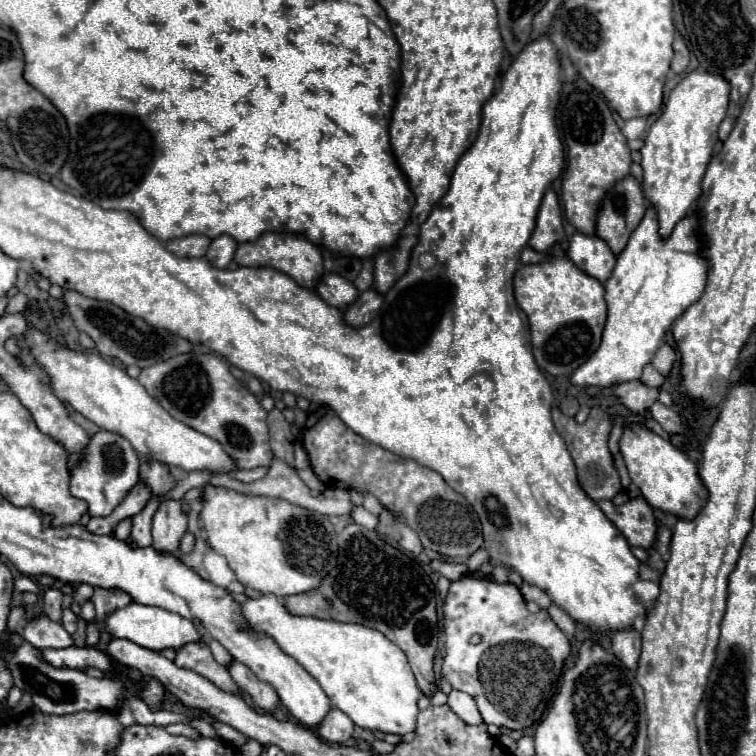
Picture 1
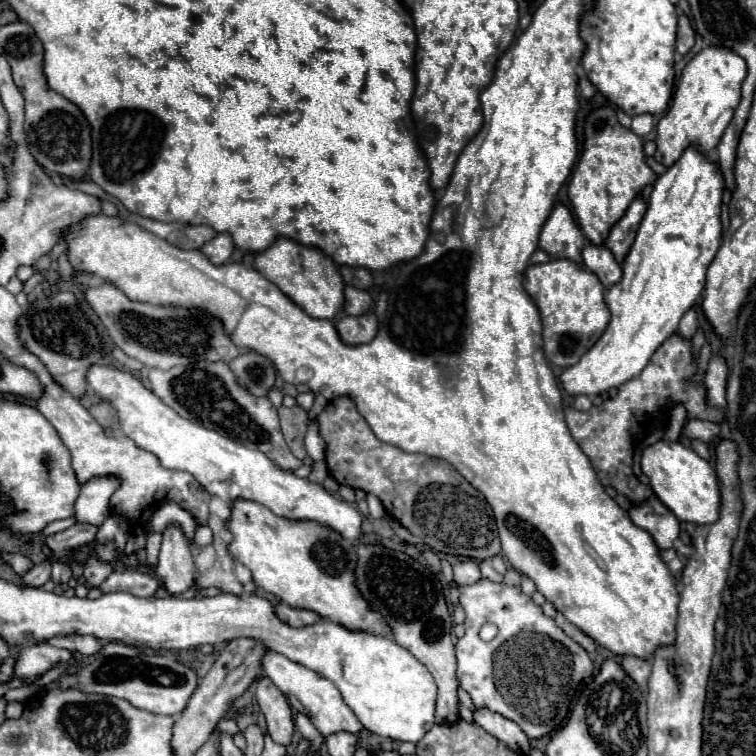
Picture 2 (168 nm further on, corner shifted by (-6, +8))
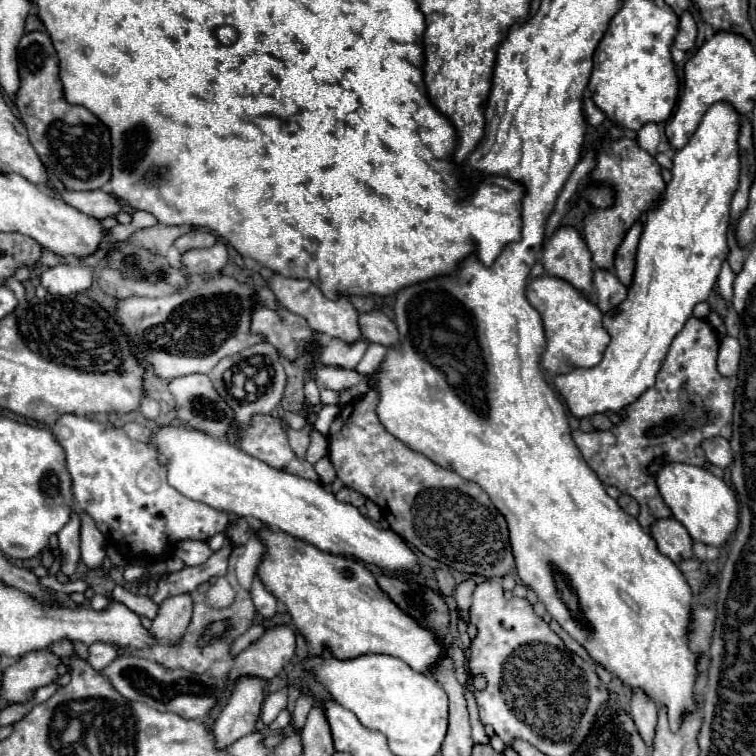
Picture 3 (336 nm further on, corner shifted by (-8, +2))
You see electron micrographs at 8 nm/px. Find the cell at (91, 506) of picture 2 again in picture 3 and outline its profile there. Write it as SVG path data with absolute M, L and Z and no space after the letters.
M79 513L81 517L81 561L89 569L101 569L105 559L105 535L85 517L85 513Z

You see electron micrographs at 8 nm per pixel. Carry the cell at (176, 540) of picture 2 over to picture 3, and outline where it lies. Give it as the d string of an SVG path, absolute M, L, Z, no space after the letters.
M189 595L169 597L169 601L163 601L159 615L153 619L153 625L149 629L151 637L167 645L177 645L183 639L185 629L189 625L191 609L193 609L193 601Z

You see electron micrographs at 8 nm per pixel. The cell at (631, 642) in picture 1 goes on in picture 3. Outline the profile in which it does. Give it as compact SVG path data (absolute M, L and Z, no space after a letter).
M633 689L631 717L635 721L637 733L641 735L645 745L651 749L653 737L655 737L655 725L657 725L657 705L653 705L653 701L645 697L645 693L637 693L637 689Z

